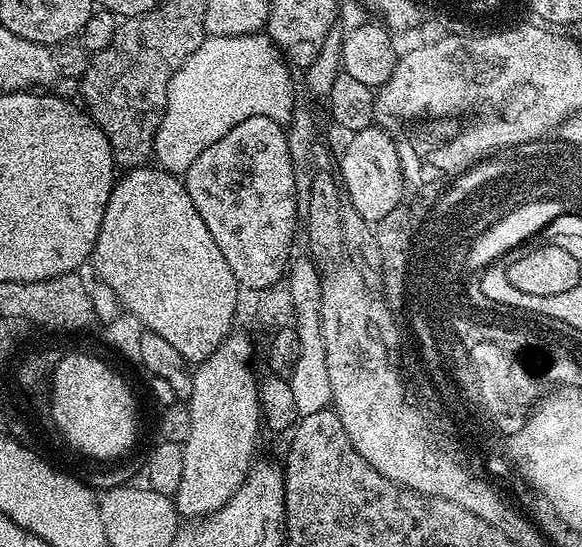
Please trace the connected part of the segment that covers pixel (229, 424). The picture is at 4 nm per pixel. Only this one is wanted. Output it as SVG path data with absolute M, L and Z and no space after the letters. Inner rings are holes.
M235 329L204 363L194 368L189 400L193 413L193 430L189 433L189 441L181 445L185 470L181 473L181 485L177 485L177 493L173 497L177 511L184 518L203 518L224 507L237 493L237 489L241 489L245 477L251 471L251 464L256 462L255 442L259 439L259 427L261 431L261 412L257 374L251 368L251 358L254 355L255 347L251 344L250 337Z

